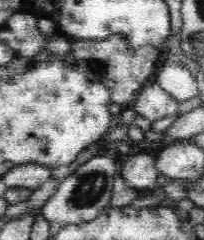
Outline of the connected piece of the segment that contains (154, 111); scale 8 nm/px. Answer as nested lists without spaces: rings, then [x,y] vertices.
[[[158,83],[147,84],[132,105],[137,115],[154,122],[162,117],[173,115],[177,112],[180,101],[159,87]]]

